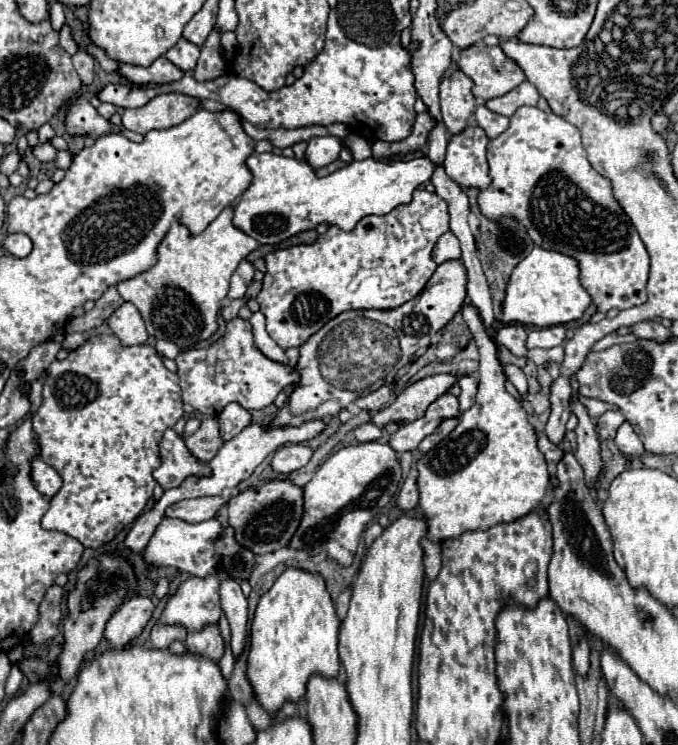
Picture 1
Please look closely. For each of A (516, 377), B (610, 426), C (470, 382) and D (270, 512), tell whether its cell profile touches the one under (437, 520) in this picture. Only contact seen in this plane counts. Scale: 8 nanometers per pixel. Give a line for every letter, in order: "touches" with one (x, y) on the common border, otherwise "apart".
A: touches (504, 372)
B: apart
C: touches (475, 395)
D: apart

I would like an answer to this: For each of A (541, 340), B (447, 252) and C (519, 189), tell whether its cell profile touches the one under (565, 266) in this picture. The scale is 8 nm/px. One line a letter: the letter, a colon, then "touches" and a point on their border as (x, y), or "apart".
A: touches (545, 326)
B: apart
C: touches (578, 265)

